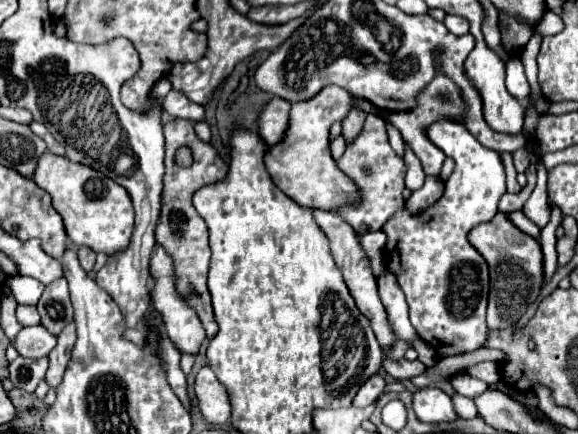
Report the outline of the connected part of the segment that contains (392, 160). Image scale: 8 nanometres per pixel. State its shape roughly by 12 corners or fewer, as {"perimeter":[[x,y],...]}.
{"perimeter":[[368,114],[338,168],[362,190],[340,210],[358,232],[404,208],[406,166]]}

